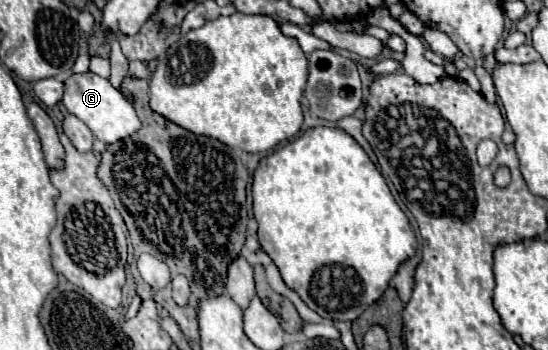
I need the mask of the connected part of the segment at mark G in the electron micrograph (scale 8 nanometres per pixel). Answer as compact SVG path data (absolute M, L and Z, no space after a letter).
M88 71L88 73L68 73L64 81L64 107L68 113L76 115L80 121L84 121L90 131L106 145L116 143L118 139L124 139L126 135L132 135L140 127L140 119L134 111L134 107L126 101L126 97L104 77Z

